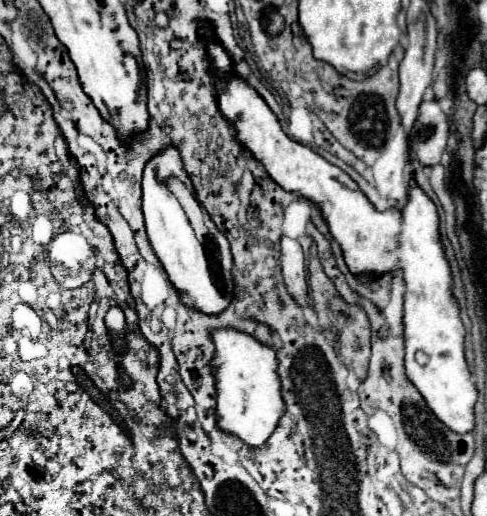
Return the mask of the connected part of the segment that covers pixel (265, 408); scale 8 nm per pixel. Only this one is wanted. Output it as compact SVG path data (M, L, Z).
M218 329L212 333L216 345L214 373L218 381L218 427L238 435L246 445L264 445L282 415L282 397L276 373L276 353L246 333Z

